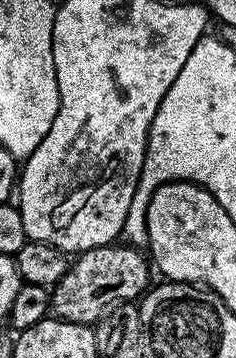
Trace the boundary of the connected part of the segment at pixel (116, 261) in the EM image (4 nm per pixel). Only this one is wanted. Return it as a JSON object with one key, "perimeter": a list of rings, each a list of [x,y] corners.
{"perimeter":[[[115,243],[77,254],[69,262],[64,276],[52,287],[50,307],[53,316],[59,321],[93,326],[111,306],[133,302],[147,288],[148,261],[143,254],[142,258],[138,253],[141,252],[129,244]]]}

